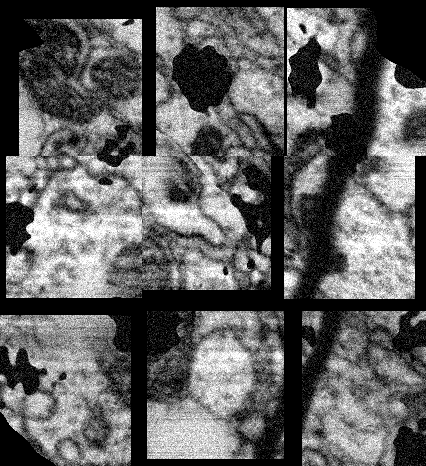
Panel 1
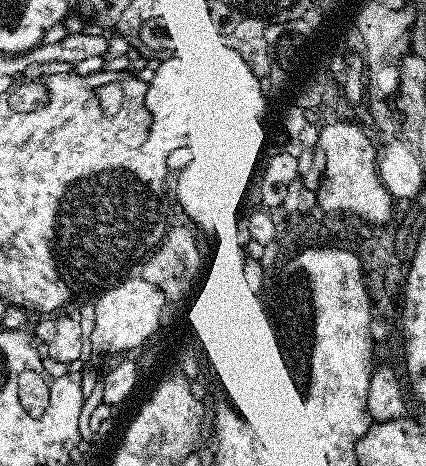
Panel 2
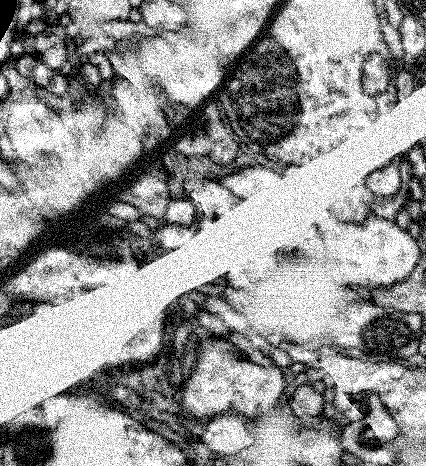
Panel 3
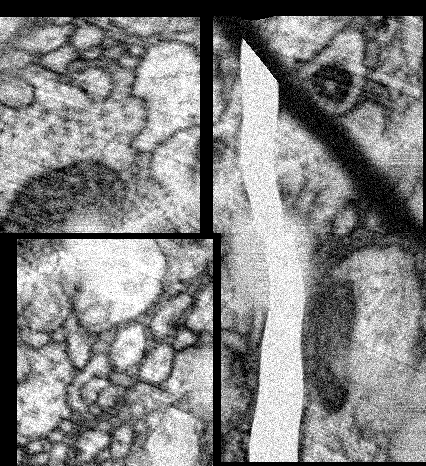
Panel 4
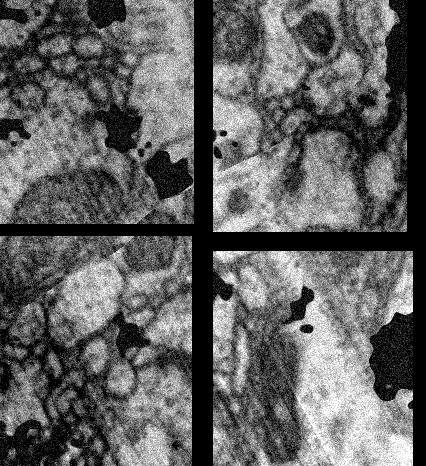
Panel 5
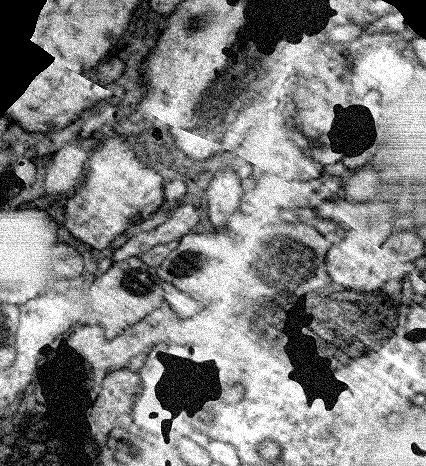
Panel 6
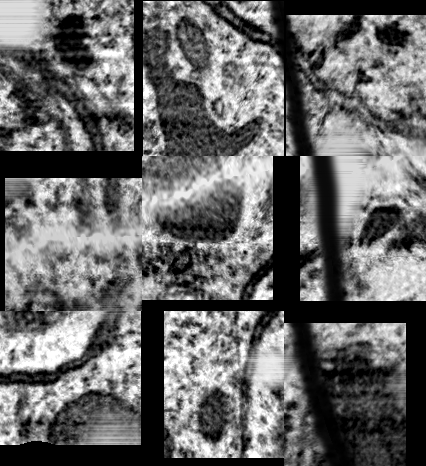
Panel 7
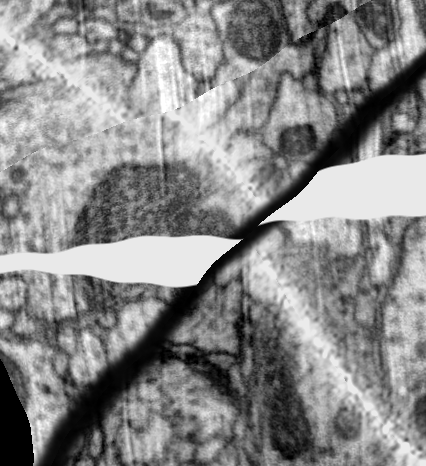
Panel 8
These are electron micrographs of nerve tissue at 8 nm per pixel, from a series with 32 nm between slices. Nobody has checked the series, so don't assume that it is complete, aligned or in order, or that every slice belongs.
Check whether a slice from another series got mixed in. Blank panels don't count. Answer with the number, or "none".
7

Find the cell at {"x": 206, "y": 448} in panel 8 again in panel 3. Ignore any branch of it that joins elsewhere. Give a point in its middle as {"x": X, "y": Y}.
{"x": 6, "y": 178}

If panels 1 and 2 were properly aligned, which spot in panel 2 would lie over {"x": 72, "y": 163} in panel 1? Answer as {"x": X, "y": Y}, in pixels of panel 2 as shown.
{"x": 150, "y": 76}

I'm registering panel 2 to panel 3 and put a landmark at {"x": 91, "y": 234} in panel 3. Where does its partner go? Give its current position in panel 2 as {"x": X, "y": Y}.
{"x": 290, "y": 303}

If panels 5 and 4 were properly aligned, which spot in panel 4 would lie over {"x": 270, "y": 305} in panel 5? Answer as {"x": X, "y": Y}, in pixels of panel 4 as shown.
{"x": 322, "y": 258}

